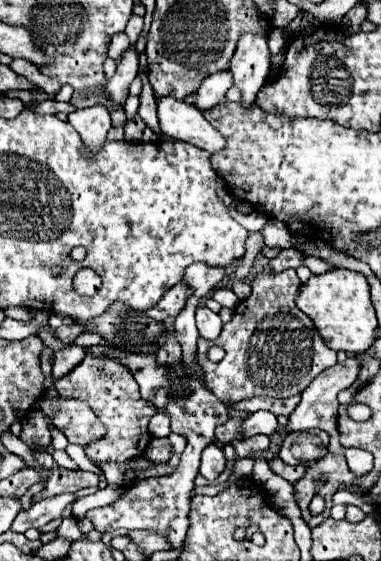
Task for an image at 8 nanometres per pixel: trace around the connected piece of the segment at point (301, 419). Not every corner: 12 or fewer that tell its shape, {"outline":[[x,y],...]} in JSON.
{"outline":[[357,356],[327,368],[301,394],[285,430],[321,428],[337,450],[337,394],[361,370]]}

